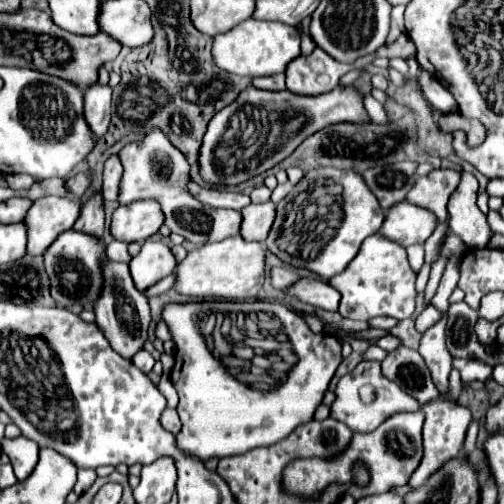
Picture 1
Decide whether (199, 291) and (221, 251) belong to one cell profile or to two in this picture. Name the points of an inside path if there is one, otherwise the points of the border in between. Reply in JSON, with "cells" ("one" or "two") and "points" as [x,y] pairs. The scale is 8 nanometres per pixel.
{"cells":"one","points":[[215,272]]}

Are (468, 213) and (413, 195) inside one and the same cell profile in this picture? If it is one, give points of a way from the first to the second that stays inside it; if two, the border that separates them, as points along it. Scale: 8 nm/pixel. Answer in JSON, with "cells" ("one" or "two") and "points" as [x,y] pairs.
{"cells":"two","points":[[447,221],[447,219],[449,218],[449,214],[447,211],[447,203],[449,202],[451,195],[456,191],[456,188],[460,183],[462,173]]}

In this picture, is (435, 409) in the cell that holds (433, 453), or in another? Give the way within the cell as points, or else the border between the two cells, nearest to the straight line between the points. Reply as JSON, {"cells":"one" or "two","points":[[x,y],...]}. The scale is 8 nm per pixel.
{"cells":"one","points":[[430,444]]}

